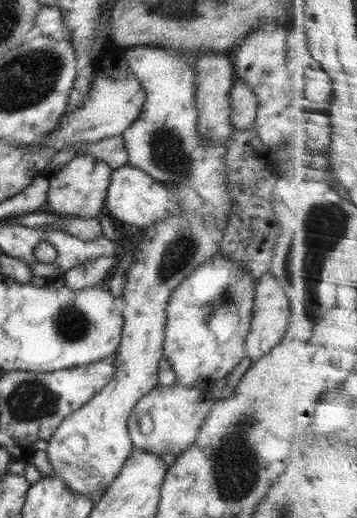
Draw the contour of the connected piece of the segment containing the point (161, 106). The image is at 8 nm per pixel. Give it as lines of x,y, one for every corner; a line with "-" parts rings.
132,46
125,51
124,58
127,62
127,68
129,68
131,74
136,76
136,79
142,84
143,90
146,94
145,102
143,103
141,112
139,113
138,119
135,120
129,128
126,128
126,131
121,134
124,140
125,148
128,152
128,163
133,165
135,168
139,168
143,172
146,172
149,176
152,176
155,180
163,183
163,186
170,188
177,199
183,202
183,214
181,216
169,216
159,222
155,222
153,226
147,226
143,229
143,234
141,234
141,240
139,240
139,245
136,246
138,251
136,252
137,262
127,270
127,277
124,278
124,285
122,286
122,295
118,300
120,309
123,315
123,330
121,334
121,344
117,347
116,350
116,371
112,376
112,379
103,387
99,392
96,392
79,410
72,412
70,415
67,415
65,419
62,420
62,423
55,429
55,432
51,435
51,438
48,440
48,447
46,453
49,459
49,462
52,464
54,477
59,478
60,480
65,481
65,484
74,492
79,493
81,496
86,496
88,499
92,499
97,492
103,494
108,489
108,486
116,480
123,468
123,464
126,463
127,458
132,453
134,446
132,445
130,439
130,431
128,426
128,418
130,417
131,411
134,409
134,406
139,402
140,398
143,398
150,390
153,390
158,384
158,366
159,361
164,357
164,333
166,328
166,320
168,319
168,302
172,292
178,287
178,284
187,278
191,272
195,271
195,268
199,267
201,264
205,263
208,259
211,259
214,255
217,255
220,250
220,243
223,239
223,234
225,233
228,222
231,218
231,197
230,192
228,191
228,166
226,165
226,160
224,156
226,155
226,146
225,143
208,143
199,133
198,133
198,112
196,109
196,72
192,67
192,58
195,57
197,52
194,52
191,49
173,49
173,48
164,48
161,46

